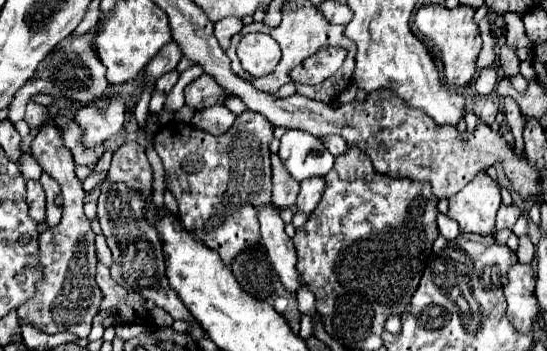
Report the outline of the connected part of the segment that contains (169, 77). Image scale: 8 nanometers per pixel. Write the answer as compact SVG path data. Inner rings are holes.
M175 69L169 71L169 73L165 73L165 75L157 81L155 91L159 91L159 93L169 93L169 91L173 89L173 85L177 83L177 79L179 79L179 73L177 73Z

